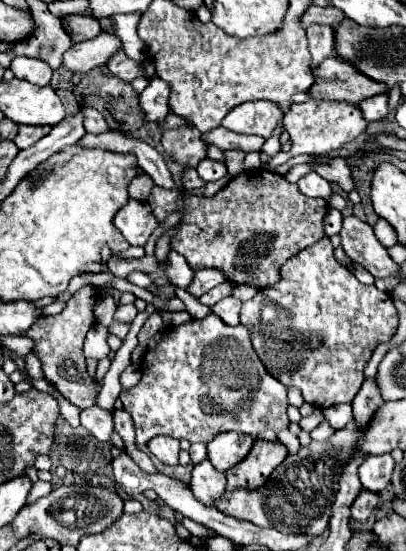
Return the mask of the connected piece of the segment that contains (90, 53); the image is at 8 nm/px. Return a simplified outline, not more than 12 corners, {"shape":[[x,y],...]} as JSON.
{"shape":[[101,32],[71,44],[63,66],[89,72],[105,64],[121,46],[119,38]]}

